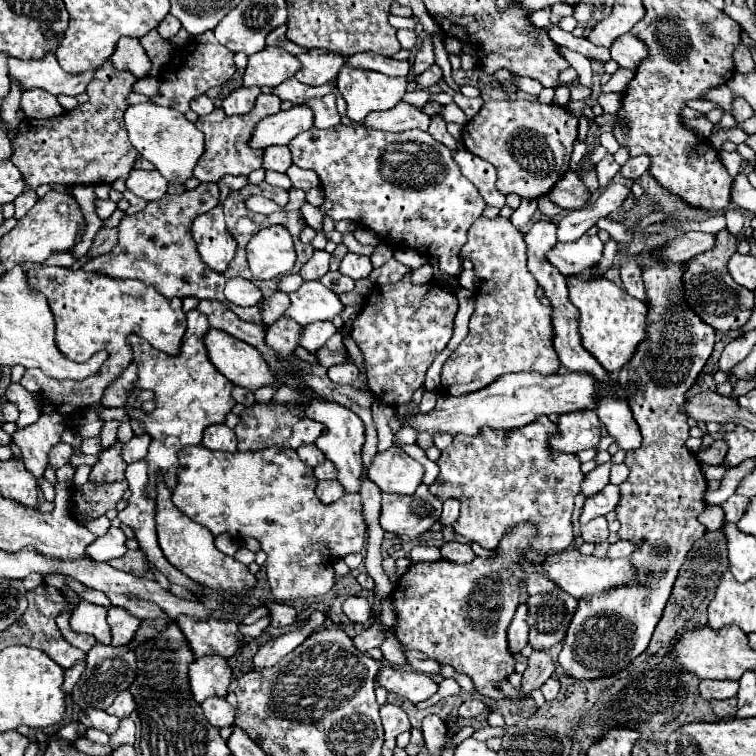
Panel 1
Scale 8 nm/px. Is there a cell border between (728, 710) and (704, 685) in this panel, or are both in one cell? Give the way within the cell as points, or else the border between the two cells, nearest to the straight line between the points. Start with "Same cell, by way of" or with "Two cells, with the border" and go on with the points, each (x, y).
Two cells, with the border (710, 701), (714, 699), (721, 701), (726, 700), (727, 698), (736, 697)

